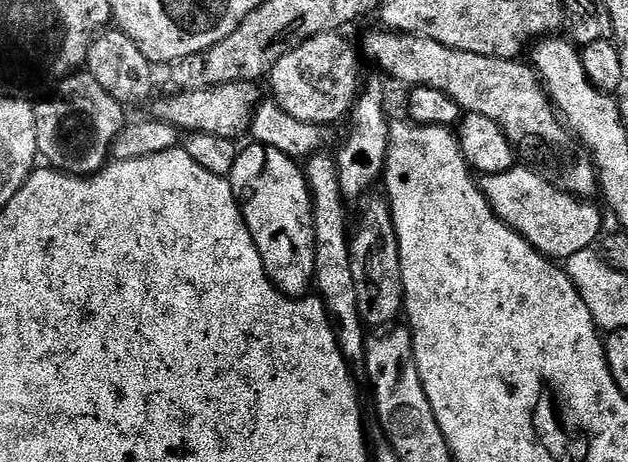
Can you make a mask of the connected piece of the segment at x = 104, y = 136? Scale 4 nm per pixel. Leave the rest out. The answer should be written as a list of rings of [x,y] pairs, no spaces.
[[[74,75],[68,78],[67,86],[69,85],[69,90],[66,91],[65,97],[61,97],[58,101],[49,101],[53,99],[45,99],[45,101],[40,106],[39,104],[36,106],[35,112],[37,115],[37,150],[40,153],[42,158],[45,157],[50,161],[52,168],[54,170],[60,171],[71,177],[92,177],[104,170],[106,166],[110,164],[111,159],[109,159],[110,155],[114,152],[115,146],[117,142],[121,139],[122,134],[125,133],[127,129],[127,120],[125,121],[125,113],[127,113],[126,106],[121,105],[115,98],[113,98],[109,92],[105,90],[98,83],[96,76],[88,75],[89,77],[81,77],[82,75]]]

